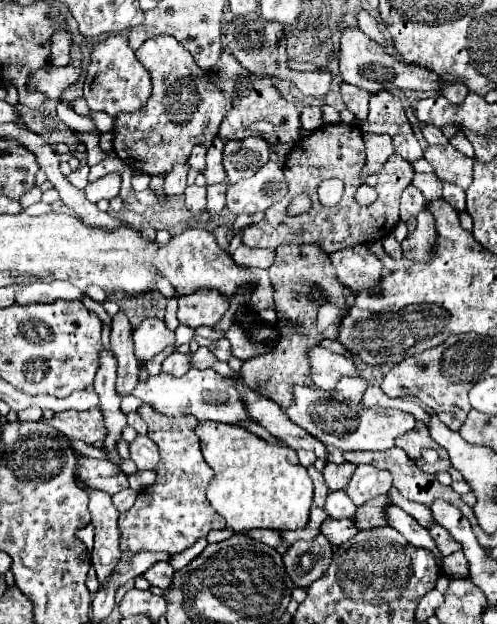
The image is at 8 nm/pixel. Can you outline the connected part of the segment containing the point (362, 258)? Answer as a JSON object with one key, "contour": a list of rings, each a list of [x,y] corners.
{"contour":[[[355,245],[335,251],[331,253],[331,263],[337,269],[339,281],[347,285],[353,293],[359,293],[361,289],[375,291],[377,281],[381,279],[383,265],[377,255],[369,251],[367,245]]]}

